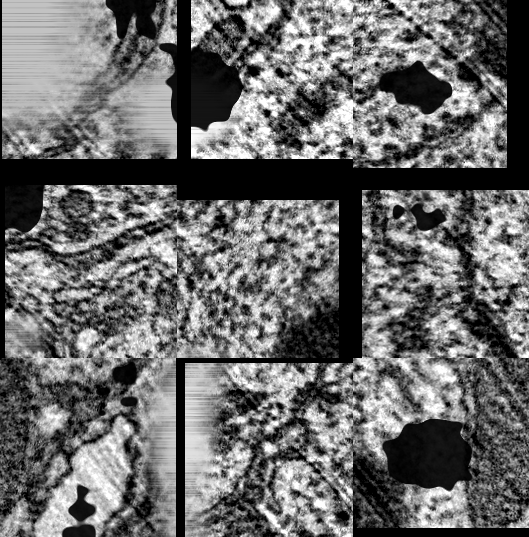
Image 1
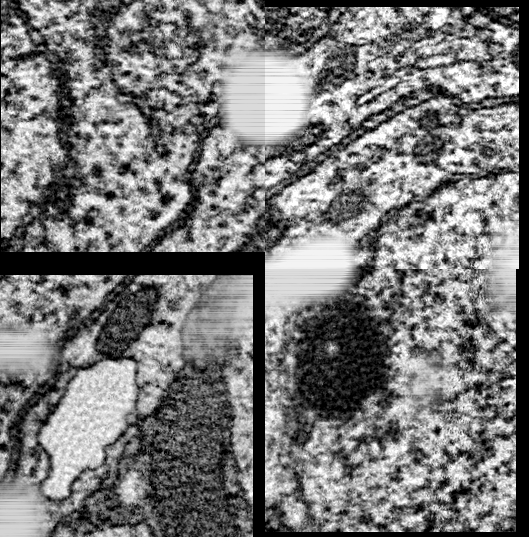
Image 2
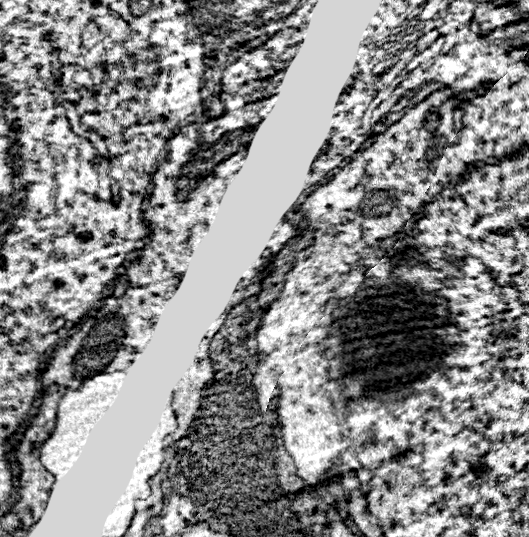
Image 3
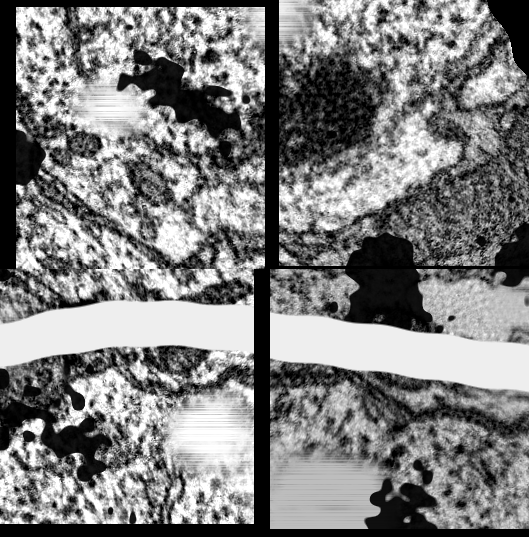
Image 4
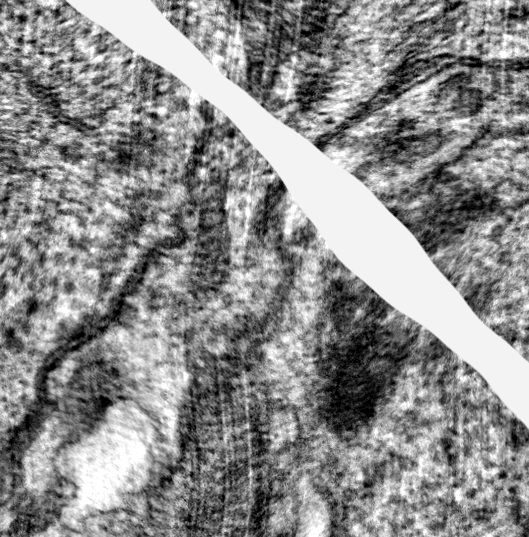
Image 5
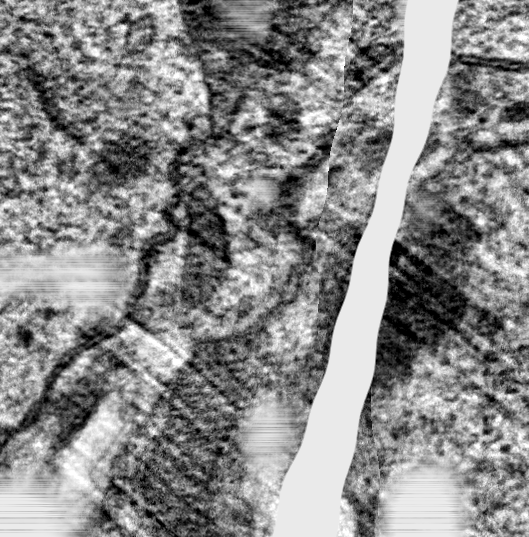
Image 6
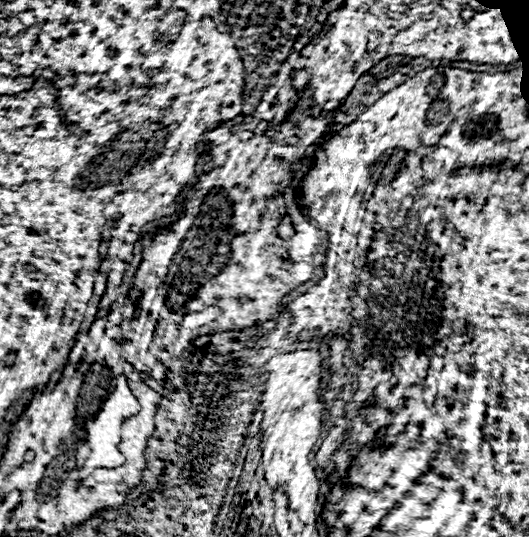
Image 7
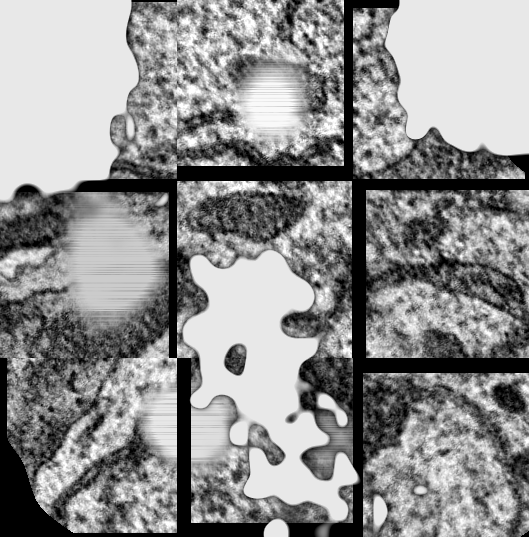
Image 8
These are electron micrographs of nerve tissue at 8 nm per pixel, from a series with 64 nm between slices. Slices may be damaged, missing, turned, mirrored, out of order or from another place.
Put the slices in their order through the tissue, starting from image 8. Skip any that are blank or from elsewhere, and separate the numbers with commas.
8, 7, 6, 5, 4, 3, 2, 1

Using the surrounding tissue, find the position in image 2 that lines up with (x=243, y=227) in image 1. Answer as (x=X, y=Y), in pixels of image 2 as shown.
(x=445, y=489)

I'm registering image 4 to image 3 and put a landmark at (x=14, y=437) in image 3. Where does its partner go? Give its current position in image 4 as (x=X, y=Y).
(x=497, y=422)

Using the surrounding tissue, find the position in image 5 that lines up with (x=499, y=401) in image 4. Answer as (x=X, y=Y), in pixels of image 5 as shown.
(x=42, y=453)

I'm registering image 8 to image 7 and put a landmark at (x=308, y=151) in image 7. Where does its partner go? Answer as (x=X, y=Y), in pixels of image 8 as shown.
(x=402, y=265)

